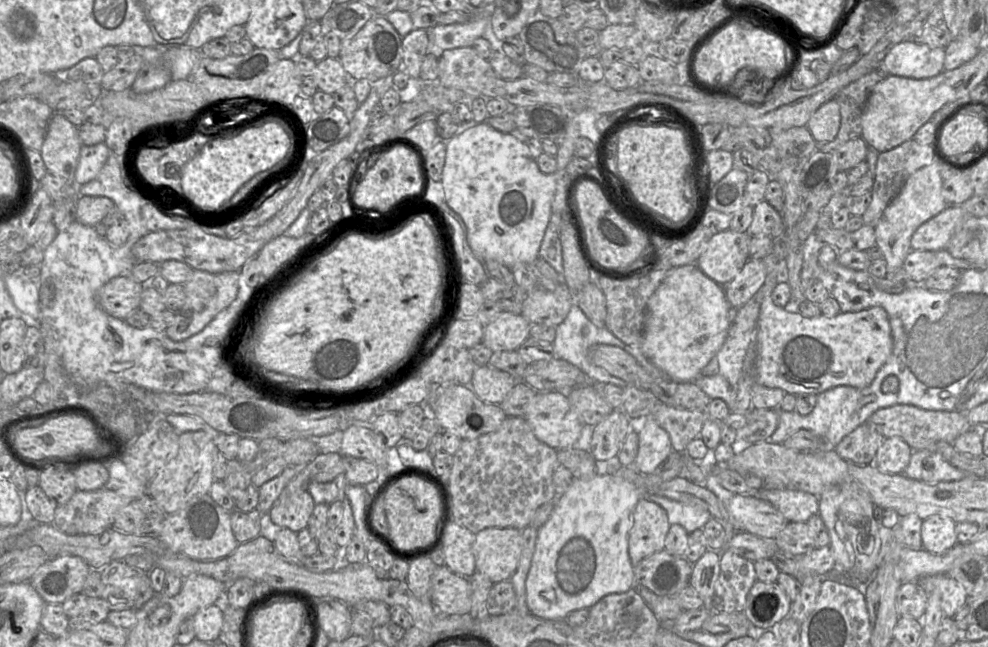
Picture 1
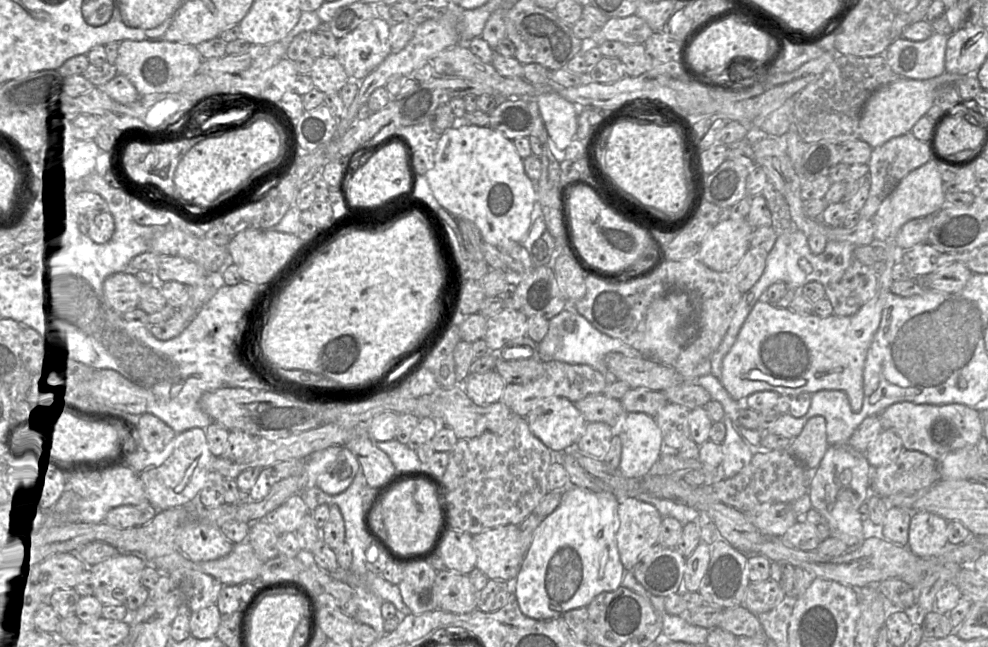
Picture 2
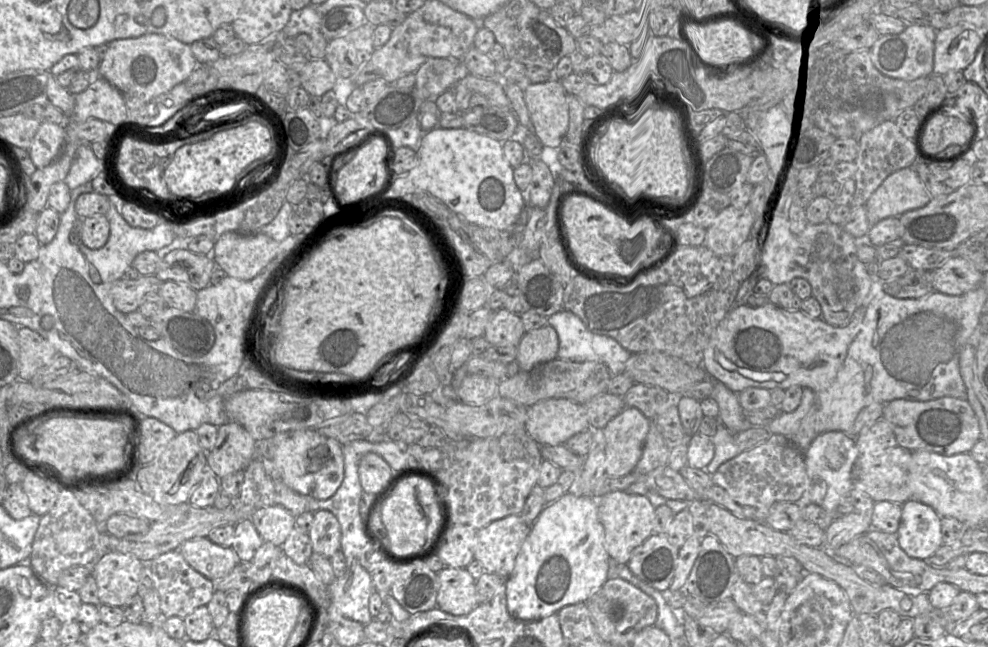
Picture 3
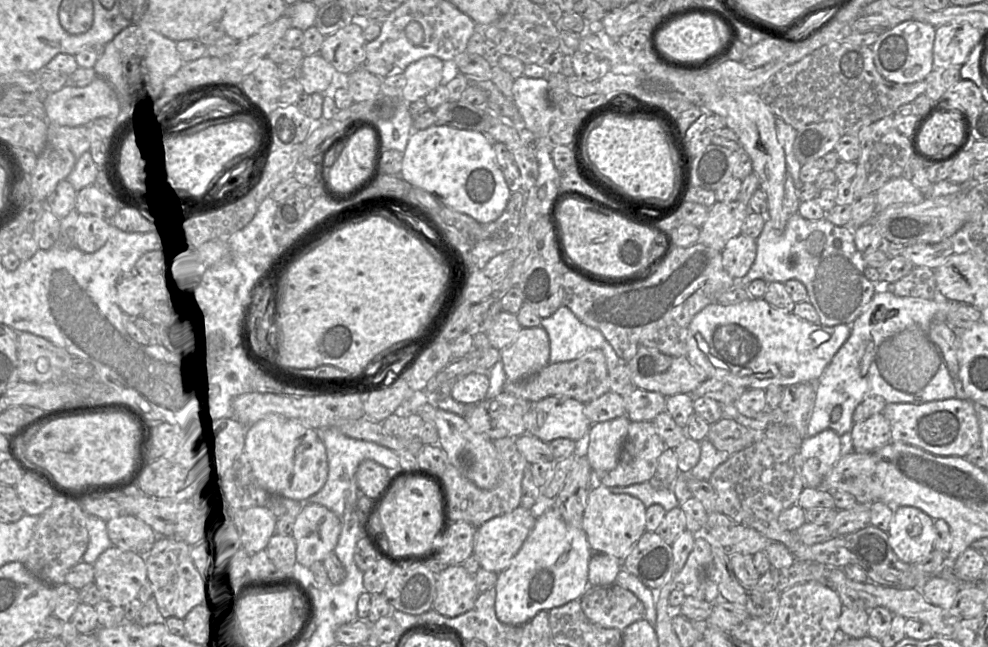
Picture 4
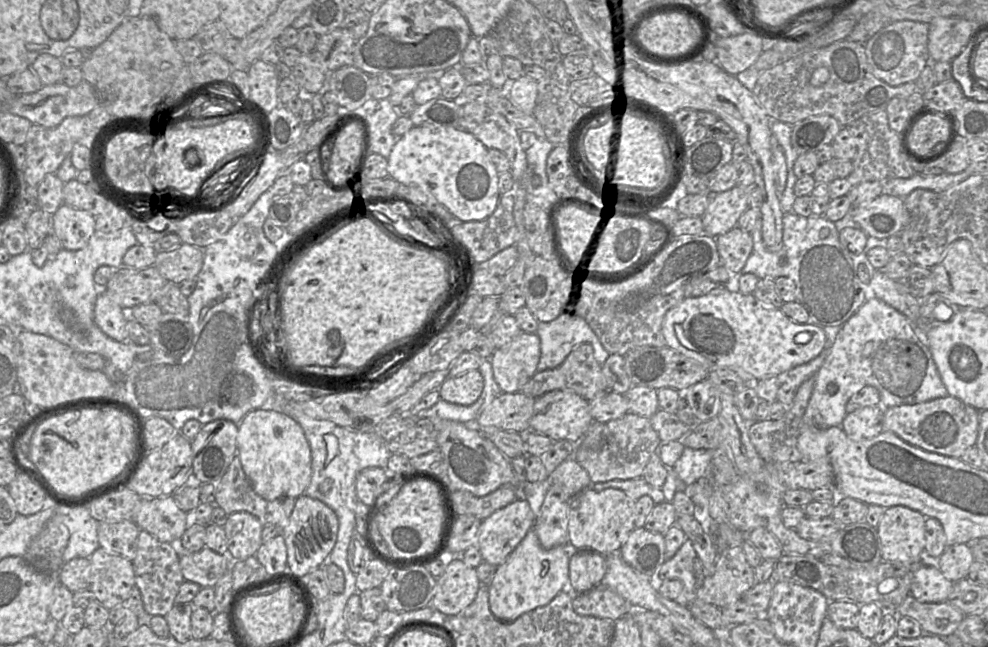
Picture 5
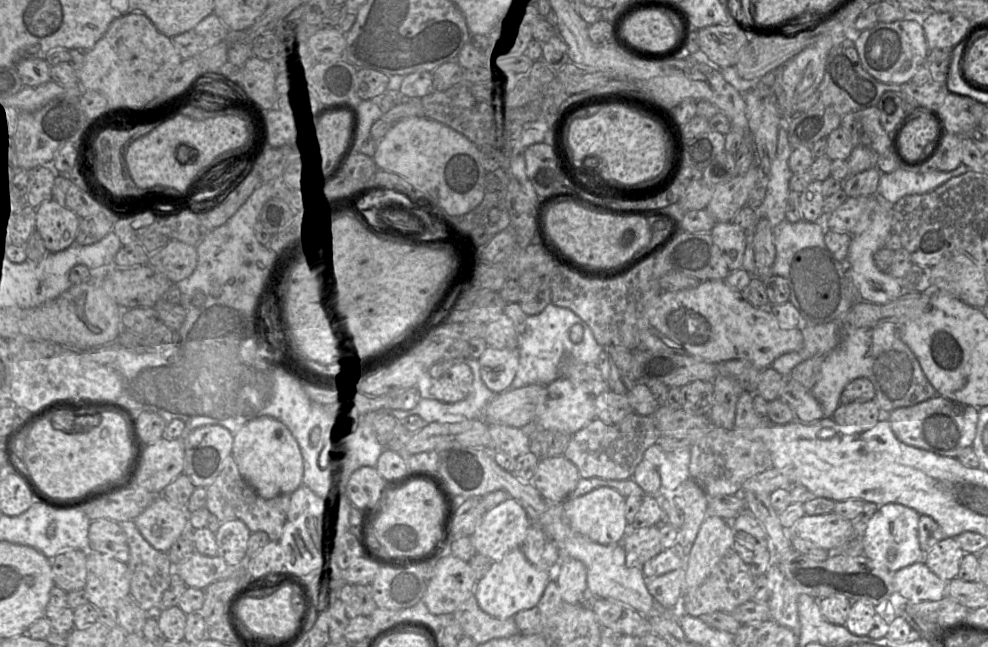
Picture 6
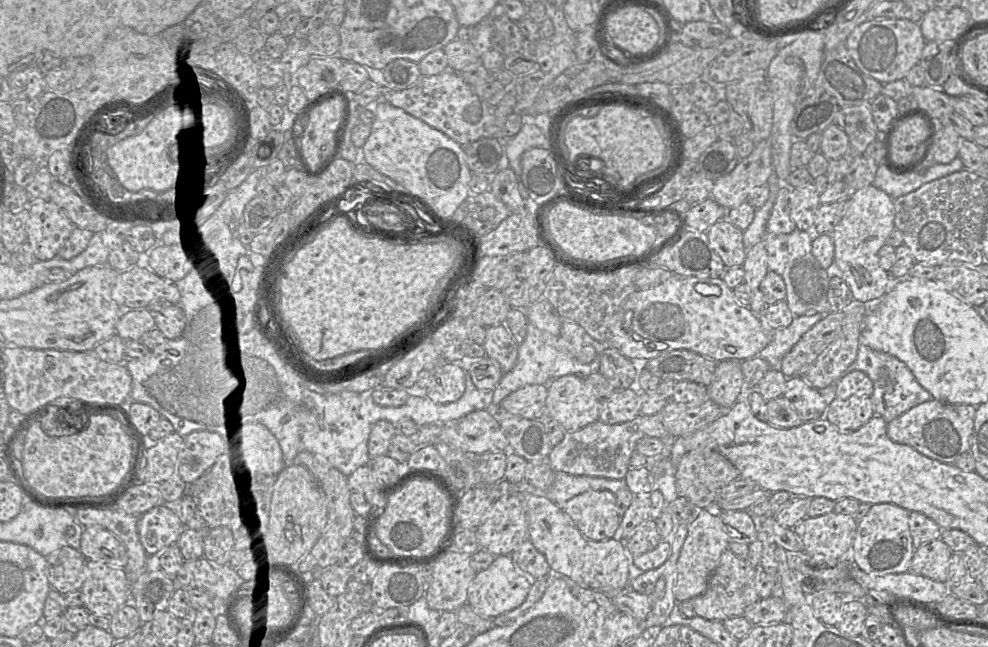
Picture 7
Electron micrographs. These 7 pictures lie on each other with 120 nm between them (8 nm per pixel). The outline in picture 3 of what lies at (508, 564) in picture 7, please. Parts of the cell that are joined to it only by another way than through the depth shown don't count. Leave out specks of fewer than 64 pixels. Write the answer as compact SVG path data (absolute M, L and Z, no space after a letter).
M569 491L546 504L532 524L513 571L504 580L508 612L519 620L536 621L565 606L585 603L608 580L609 568L597 499Z

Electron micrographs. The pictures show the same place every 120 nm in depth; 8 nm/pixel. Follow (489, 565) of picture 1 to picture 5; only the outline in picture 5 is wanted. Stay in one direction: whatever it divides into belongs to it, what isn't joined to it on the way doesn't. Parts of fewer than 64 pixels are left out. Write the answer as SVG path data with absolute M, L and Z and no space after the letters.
M524 497L481 521L476 546L485 562L497 567L504 563L533 528L536 515Z

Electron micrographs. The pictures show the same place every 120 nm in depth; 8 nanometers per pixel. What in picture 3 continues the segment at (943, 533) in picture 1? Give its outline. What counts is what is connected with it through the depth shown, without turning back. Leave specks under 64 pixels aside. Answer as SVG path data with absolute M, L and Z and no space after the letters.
M917 500L904 503L896 533L902 550L911 558L928 560L943 545L941 519L929 505Z

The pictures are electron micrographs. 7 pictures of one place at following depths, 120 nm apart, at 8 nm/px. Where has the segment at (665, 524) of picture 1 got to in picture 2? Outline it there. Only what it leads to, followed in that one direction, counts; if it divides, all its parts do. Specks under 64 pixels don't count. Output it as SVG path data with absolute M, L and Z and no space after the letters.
M633 496L620 498L616 532L620 560L631 571L638 557L659 541L663 516L657 508Z

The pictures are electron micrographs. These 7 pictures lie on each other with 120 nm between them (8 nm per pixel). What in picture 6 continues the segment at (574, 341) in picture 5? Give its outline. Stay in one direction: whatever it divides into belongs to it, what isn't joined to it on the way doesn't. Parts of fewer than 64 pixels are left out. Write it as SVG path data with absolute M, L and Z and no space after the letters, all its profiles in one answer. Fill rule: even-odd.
M550 303L541 313L527 317L526 330L519 335L519 366L509 389L532 384L550 384L560 378L560 366L565 358L574 358L587 365L597 365L603 348L596 341L591 328L579 316L568 308ZM576 324L583 328L583 339L580 343L573 343L569 338L569 330Z

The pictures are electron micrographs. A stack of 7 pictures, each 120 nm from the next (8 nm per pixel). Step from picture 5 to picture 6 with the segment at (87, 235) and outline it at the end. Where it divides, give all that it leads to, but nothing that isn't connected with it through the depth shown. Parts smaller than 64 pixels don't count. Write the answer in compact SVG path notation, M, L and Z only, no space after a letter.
M56 200L44 201L36 208L36 231L49 253L63 251L75 243L80 218Z

